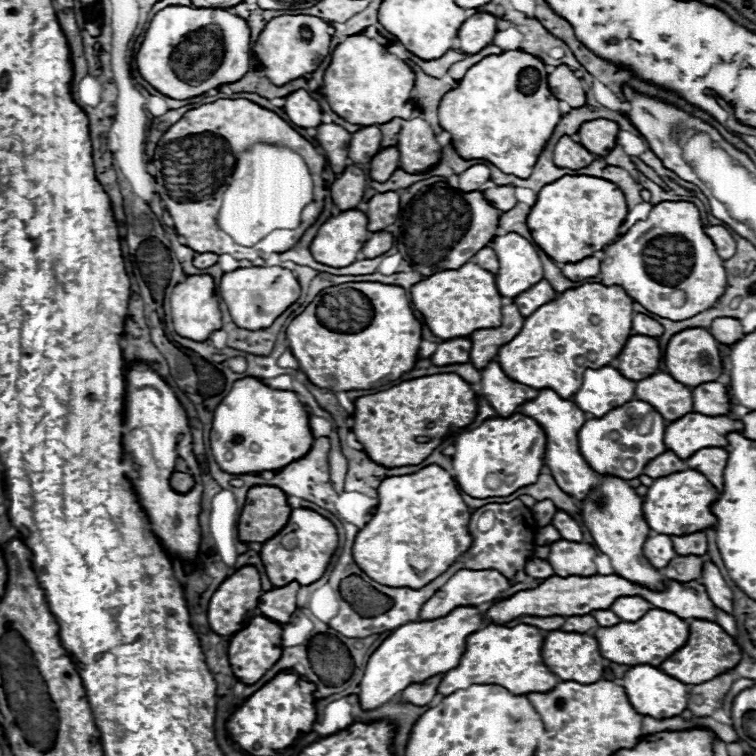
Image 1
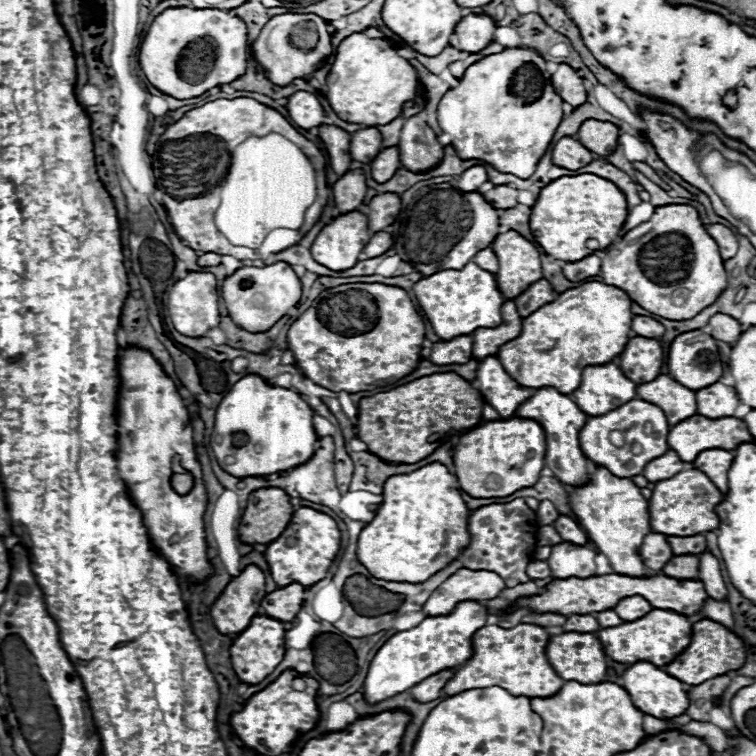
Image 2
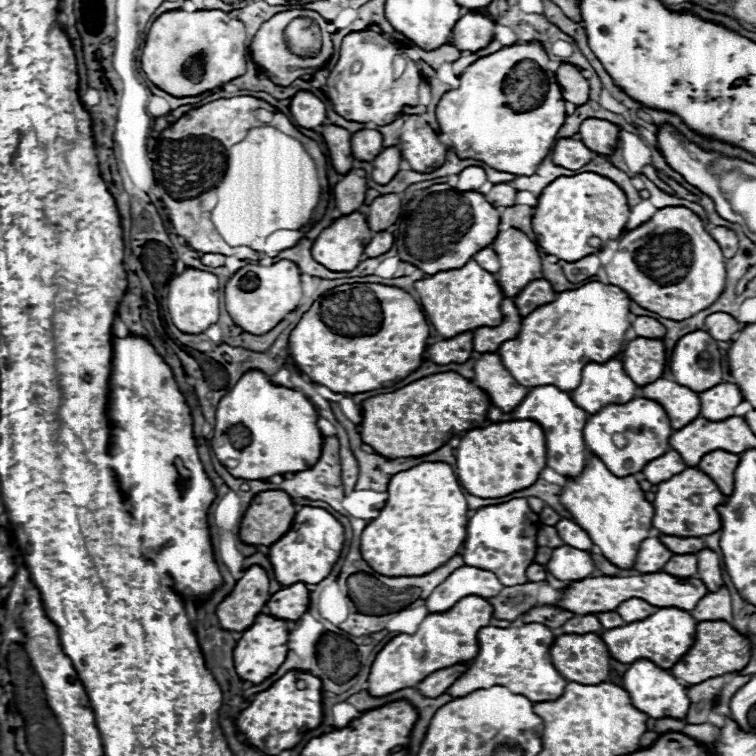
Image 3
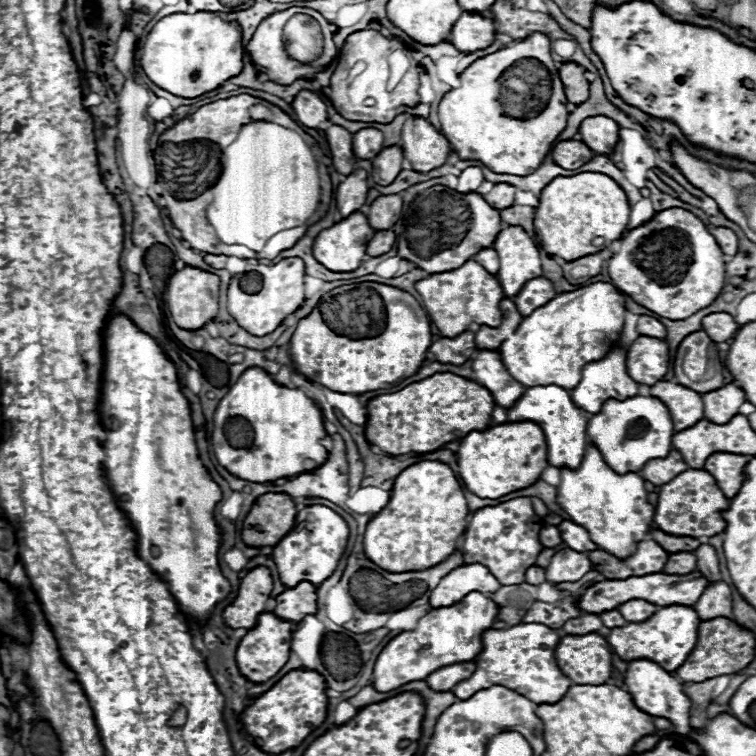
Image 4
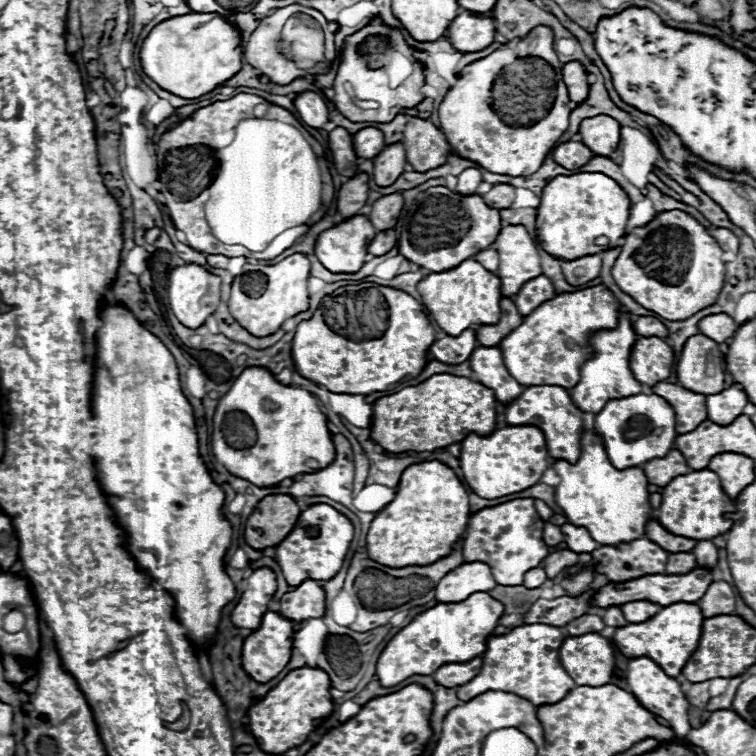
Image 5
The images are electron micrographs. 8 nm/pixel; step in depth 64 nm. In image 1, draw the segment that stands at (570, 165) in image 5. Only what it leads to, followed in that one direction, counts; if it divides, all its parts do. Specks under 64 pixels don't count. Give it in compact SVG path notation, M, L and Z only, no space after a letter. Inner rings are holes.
M562 136L554 148L554 164L558 168L580 170L588 166L592 160L596 160L596 154L588 152L582 144L574 142L570 136Z

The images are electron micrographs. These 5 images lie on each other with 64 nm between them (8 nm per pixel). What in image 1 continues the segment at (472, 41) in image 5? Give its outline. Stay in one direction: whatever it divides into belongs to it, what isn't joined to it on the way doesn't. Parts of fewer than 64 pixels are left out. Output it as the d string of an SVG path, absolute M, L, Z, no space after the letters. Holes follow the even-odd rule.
M478 12L470 18L466 18L458 30L458 42L460 52L464 54L476 54L488 44L492 44L492 38L496 34L496 18L486 12Z

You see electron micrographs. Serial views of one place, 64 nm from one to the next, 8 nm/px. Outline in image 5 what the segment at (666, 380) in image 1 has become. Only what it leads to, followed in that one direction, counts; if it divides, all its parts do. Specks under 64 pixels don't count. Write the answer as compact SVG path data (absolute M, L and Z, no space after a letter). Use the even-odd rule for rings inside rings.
M658 382L652 388L652 392L662 396L676 410L676 432L678 434L692 432L700 422L708 418L704 394L696 394L678 384L668 384L668 382Z

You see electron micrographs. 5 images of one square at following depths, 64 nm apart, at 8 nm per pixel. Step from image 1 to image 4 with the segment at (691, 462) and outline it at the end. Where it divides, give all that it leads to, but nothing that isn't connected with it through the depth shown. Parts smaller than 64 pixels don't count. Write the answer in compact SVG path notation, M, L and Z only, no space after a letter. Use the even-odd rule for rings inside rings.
M716 452L716 454L708 456L704 470L708 470L716 478L720 490L724 490L724 494L728 498L734 498L746 480L746 476L744 476L746 464L748 464L748 456L744 456L744 454Z

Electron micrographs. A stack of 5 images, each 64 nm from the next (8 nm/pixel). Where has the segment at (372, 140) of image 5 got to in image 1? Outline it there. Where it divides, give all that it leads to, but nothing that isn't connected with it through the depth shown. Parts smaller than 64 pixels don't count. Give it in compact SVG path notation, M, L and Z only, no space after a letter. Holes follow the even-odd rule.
M364 126L358 132L352 134L350 146L348 146L348 158L352 162L368 164L378 152L380 152L380 130L378 126Z

